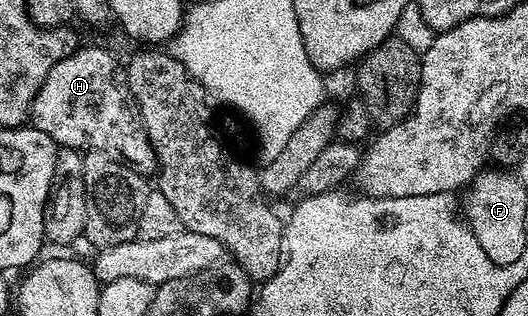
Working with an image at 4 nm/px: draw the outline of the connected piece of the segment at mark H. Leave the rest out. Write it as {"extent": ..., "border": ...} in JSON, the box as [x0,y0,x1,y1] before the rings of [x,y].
{"extent":[30,46,156,178],"border":[[[80,46],[73,54],[61,58],[41,82],[37,98],[31,103],[30,127],[49,134],[59,148],[73,148],[80,154],[98,154],[116,160],[147,178],[156,171],[155,151],[149,142],[131,91],[127,88],[124,69],[111,52],[103,48]]]}

